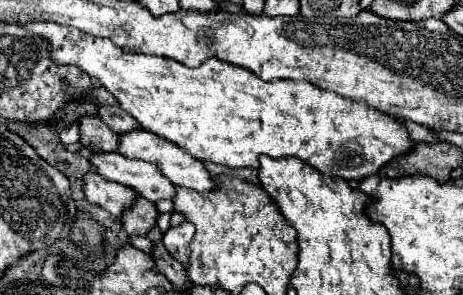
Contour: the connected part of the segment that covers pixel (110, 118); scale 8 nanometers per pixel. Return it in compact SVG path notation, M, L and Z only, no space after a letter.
M101 105L101 107L99 107L99 117L101 117L117 135L131 133L133 129L141 129L141 125L139 125L127 111L123 111L123 109L117 107L117 105Z

